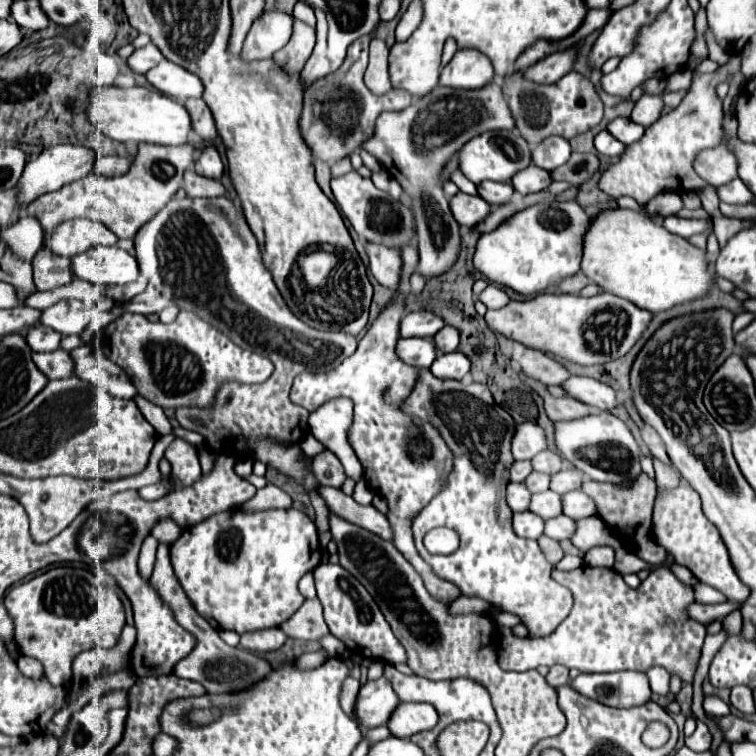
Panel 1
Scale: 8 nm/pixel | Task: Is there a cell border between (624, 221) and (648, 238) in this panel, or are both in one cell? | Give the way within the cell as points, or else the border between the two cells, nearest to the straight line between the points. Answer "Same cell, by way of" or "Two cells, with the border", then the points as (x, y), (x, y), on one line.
Same cell, by way of (636, 228)

